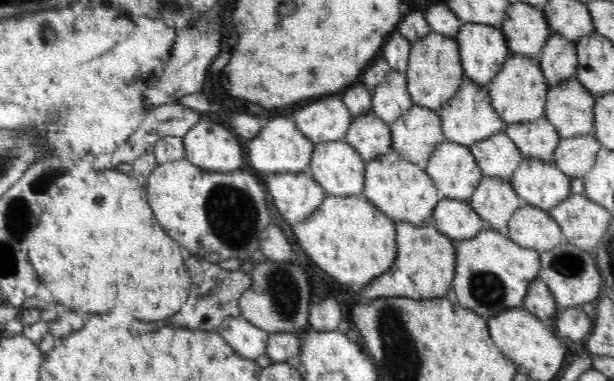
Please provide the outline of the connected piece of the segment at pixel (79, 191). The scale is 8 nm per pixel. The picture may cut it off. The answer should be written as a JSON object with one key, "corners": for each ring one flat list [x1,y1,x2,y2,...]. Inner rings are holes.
{"corners":[[133,135,127,139,123,149,77,155,77,167,83,171,83,177,71,183,69,189,63,189,51,197,45,215,39,221,37,237,29,242,27,255,37,271,39,281,43,281,63,307,103,315,105,311,113,311,119,305,121,295,121,305,131,307,131,313,137,319,159,321,175,315,181,309,181,303,187,301,191,277,183,265,183,247,161,229,149,205,145,186,141,186,141,182,131,173,133,163,138,158,129,159,131,137]]}

